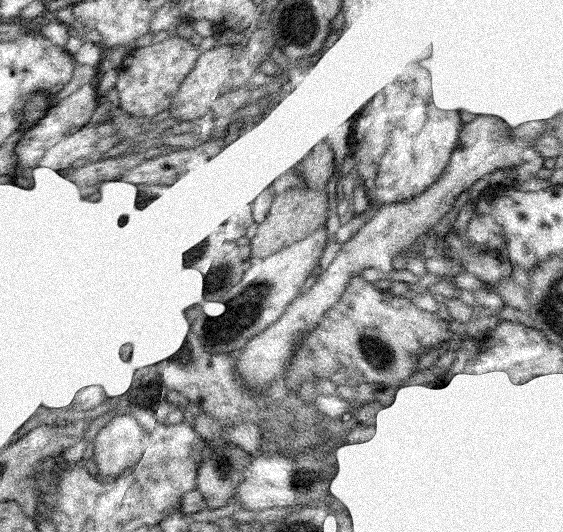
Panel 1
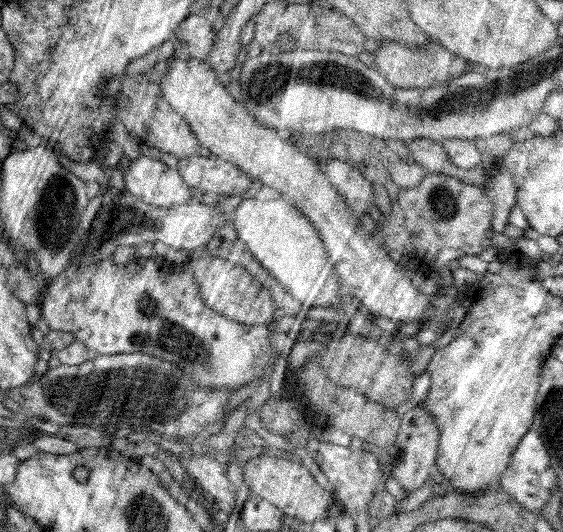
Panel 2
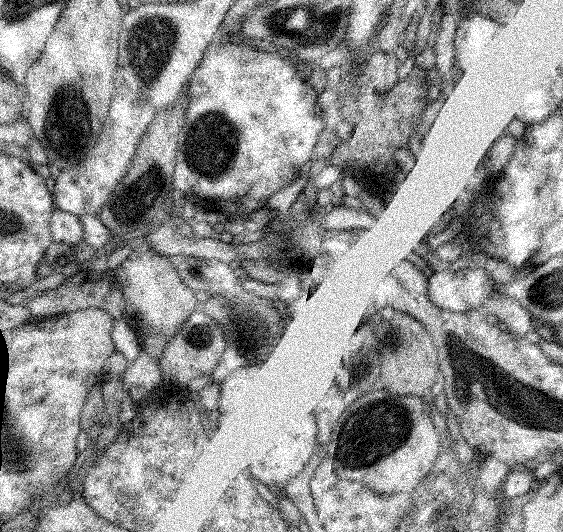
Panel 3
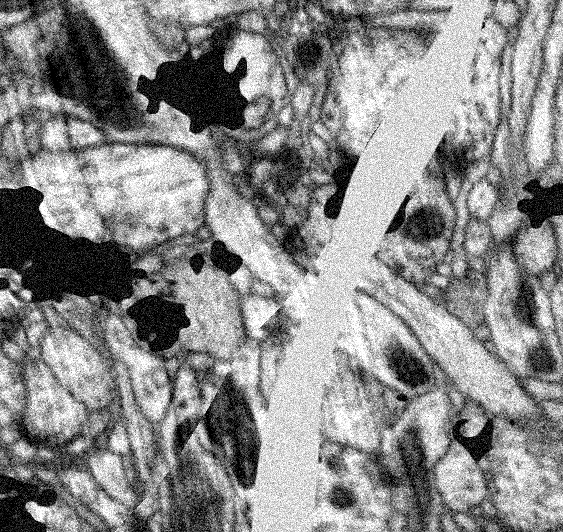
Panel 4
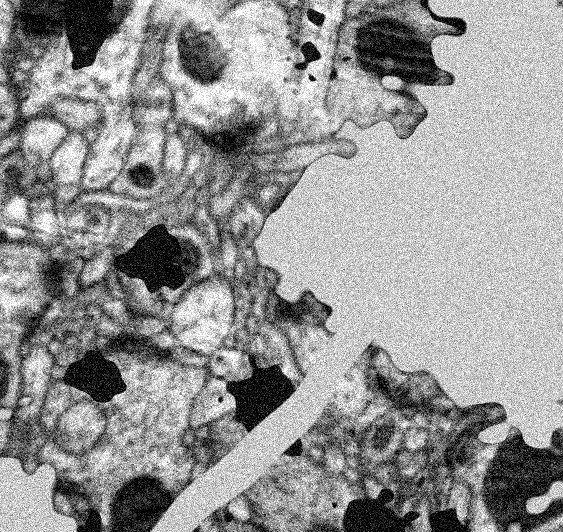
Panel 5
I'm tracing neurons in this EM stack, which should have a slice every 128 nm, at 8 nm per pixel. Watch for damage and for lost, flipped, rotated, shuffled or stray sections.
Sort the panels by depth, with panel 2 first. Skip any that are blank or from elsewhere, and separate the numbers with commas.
2, 4, 1, 3, 5

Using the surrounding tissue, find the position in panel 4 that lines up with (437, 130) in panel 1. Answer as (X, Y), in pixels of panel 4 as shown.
(118, 168)

